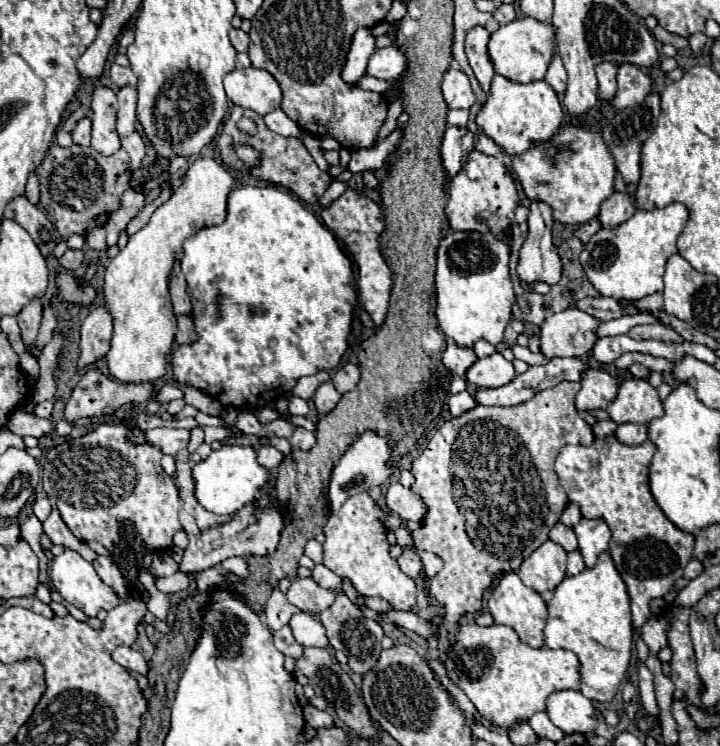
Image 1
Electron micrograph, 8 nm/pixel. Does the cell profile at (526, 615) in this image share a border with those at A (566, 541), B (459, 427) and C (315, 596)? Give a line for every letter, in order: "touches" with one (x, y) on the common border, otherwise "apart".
A: apart
B: touches (507, 572)
C: apart

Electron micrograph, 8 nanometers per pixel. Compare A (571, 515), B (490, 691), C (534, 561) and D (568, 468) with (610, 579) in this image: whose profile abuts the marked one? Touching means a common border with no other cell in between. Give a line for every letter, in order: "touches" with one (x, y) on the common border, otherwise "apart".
A: apart
B: touches (571, 652)
C: touches (559, 583)
D: touches (626, 588)

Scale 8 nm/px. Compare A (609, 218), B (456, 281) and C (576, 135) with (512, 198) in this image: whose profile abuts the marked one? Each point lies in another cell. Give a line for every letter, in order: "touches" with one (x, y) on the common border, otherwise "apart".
A: apart
B: touches (481, 231)
C: touches (517, 180)

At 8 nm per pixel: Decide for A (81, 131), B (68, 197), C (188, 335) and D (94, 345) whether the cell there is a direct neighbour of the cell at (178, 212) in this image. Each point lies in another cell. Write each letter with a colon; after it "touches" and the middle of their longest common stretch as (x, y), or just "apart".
A: apart
B: apart
C: touches (176, 330)
D: touches (112, 329)

